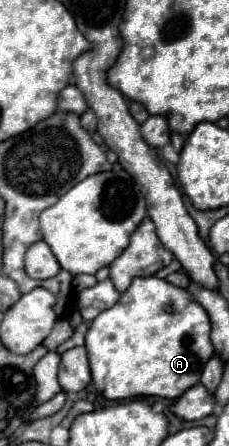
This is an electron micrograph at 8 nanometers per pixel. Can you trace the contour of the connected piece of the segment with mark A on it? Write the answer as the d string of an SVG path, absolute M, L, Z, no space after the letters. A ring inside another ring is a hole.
M155 276L135 278L119 302L101 312L85 334L93 384L107 400L137 396L175 400L199 382L205 362L213 356L209 332L209 316L189 290Z

